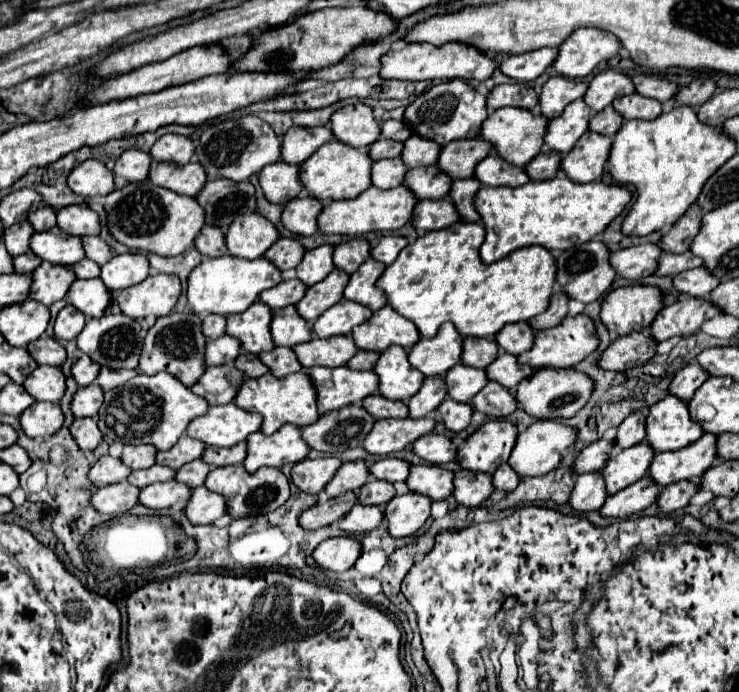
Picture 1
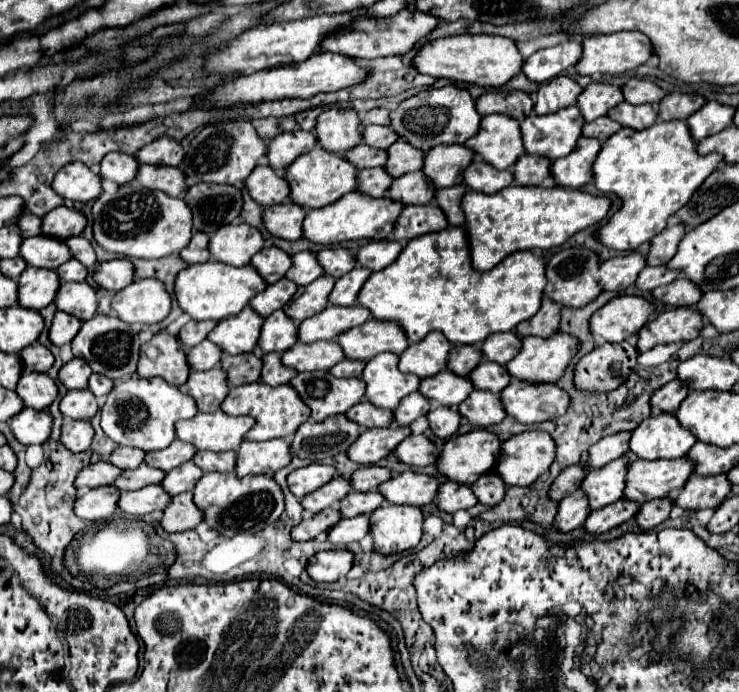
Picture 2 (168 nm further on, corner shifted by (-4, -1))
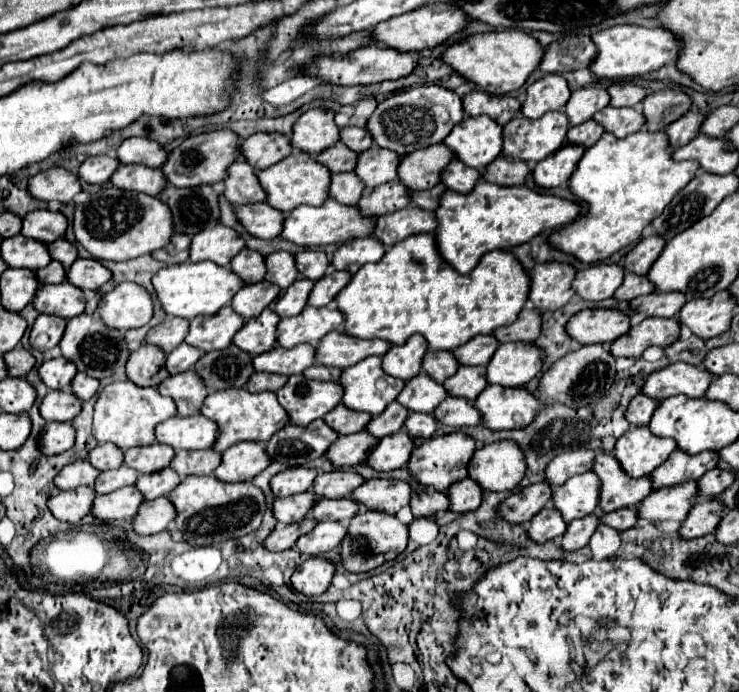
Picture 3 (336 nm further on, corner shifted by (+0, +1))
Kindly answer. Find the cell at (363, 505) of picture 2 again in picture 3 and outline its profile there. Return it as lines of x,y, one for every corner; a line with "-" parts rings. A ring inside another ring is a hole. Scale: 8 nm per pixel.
320,498
314,506
314,518
316,520
336,520
336,522
348,522
352,516
356,516
360,510
360,504
352,498

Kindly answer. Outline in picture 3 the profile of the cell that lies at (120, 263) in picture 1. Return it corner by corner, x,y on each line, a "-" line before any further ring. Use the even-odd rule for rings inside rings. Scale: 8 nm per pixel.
78,258
78,262
74,262
68,268
68,282
72,282
82,290
98,290
110,280
112,280
112,270
108,270
98,260
92,258
90,260

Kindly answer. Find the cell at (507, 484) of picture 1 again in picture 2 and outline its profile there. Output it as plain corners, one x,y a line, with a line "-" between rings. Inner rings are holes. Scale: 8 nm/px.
494,472
480,476
480,480
476,480
476,484
472,484
470,488
476,494
478,504
484,504
484,506
496,506
504,498
504,492
506,492
504,482

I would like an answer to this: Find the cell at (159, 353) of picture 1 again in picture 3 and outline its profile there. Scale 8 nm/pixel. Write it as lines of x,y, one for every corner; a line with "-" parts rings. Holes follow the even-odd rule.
142,344
130,354
126,374
138,386
158,386
170,376
164,366
166,354
154,344

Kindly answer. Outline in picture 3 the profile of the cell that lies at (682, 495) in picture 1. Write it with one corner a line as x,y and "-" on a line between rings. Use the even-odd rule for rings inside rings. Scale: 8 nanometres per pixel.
622,508
622,510
614,510
614,512
608,512
602,516
602,524
608,524
618,532
634,528
636,522
638,522
638,510
636,508

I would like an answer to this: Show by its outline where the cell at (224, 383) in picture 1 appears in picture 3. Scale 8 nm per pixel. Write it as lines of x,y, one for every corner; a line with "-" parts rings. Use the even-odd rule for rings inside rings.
186,370
182,374
170,376
158,386
160,394
170,396
178,406
178,416
194,416
200,414
200,408
208,396
208,388
204,388
202,378
194,370

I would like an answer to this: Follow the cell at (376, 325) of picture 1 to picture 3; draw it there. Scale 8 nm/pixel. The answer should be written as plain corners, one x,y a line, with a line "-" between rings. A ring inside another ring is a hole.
328,332
316,350
316,364
348,368
368,356
384,356
384,352
390,350
390,342
362,340
346,332

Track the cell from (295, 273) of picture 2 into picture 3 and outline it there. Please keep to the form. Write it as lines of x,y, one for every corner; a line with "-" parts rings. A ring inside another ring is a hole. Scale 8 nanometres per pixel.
276,252
276,254
266,256
266,268
268,268
266,280
282,288
290,286
300,276
294,256
288,252

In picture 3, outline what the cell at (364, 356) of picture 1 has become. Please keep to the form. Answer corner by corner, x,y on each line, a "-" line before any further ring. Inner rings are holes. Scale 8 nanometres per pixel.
314,364
314,366
308,368
304,374
306,374
308,378
314,378
314,380
334,380
334,382
338,382
342,370
340,370
340,368
328,368
328,366

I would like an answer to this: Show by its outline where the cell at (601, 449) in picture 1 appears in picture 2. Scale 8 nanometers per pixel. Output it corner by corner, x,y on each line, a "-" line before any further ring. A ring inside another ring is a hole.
580,464
570,466
570,468
566,468
564,472
560,472
558,478
552,482
552,488
550,488
550,492
548,492
550,500
560,502
564,496
568,496
568,494
572,494
574,490
578,490
584,476
586,476
586,468
580,466

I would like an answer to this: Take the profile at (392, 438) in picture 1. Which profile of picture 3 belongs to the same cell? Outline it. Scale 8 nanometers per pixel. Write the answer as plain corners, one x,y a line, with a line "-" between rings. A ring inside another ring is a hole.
366,430
348,434
348,436
340,436
328,450
328,458
336,466
356,466
360,462
366,462
374,446
378,446
378,438

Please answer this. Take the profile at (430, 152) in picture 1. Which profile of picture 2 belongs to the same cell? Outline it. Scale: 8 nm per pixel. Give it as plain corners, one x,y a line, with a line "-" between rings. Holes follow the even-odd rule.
402,138
396,140
396,144
392,144
386,152
388,152
388,164
384,164
384,170
394,178
404,176
408,172
416,172
424,164
424,152
416,150

